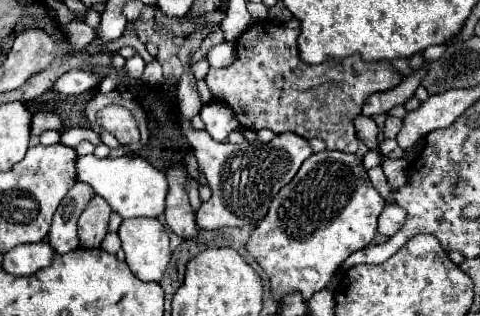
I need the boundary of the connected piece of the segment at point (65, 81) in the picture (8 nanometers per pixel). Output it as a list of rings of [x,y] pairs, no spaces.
[[[68,71],[64,73],[58,81],[54,81],[52,91],[62,93],[62,95],[80,95],[84,91],[90,91],[92,87],[96,87],[100,83],[98,75],[92,75],[88,71]]]

